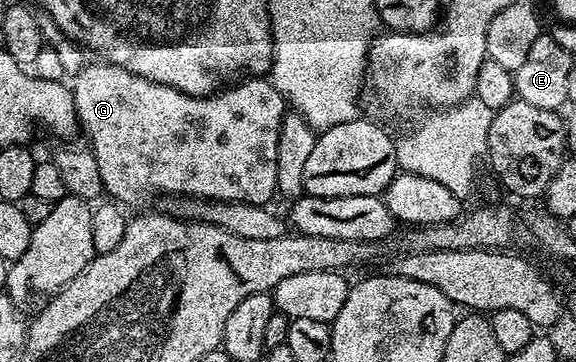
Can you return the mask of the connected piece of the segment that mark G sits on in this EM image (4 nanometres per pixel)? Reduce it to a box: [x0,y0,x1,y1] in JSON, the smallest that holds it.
[73,58,285,206]

